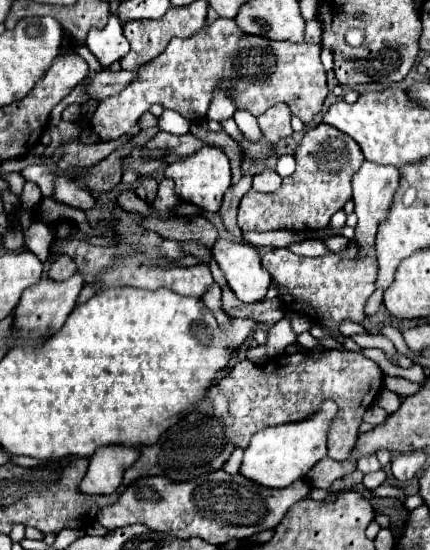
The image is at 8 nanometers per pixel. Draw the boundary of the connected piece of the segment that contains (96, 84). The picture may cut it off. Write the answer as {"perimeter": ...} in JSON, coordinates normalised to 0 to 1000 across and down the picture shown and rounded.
{"perimeter":[[[240,125],[228,131],[212,147],[207,147],[207,158],[202,158],[202,169],[216,176],[216,180],[244,180],[244,176],[258,176],[258,173],[272,173],[281,169],[314,140],[323,136],[323,125],[309,125],[309,129],[258,129],[256,125]]]}

